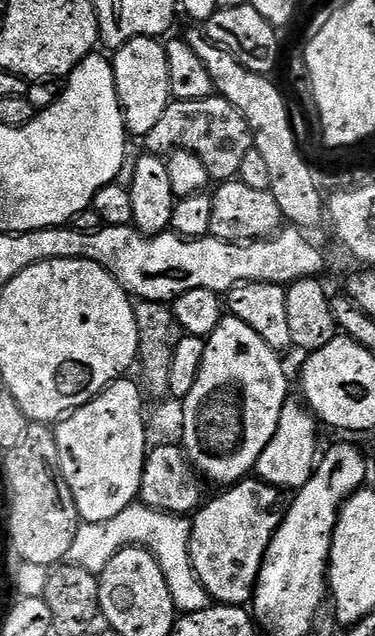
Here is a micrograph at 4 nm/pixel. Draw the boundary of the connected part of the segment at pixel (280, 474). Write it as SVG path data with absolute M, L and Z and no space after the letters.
M289 399L282 407L282 415L278 415L278 431L274 431L274 439L266 443L266 451L258 455L254 473L259 480L272 485L281 491L299 491L315 471L318 464L318 452L320 437L316 434L318 422L312 416L311 409L300 399Z

